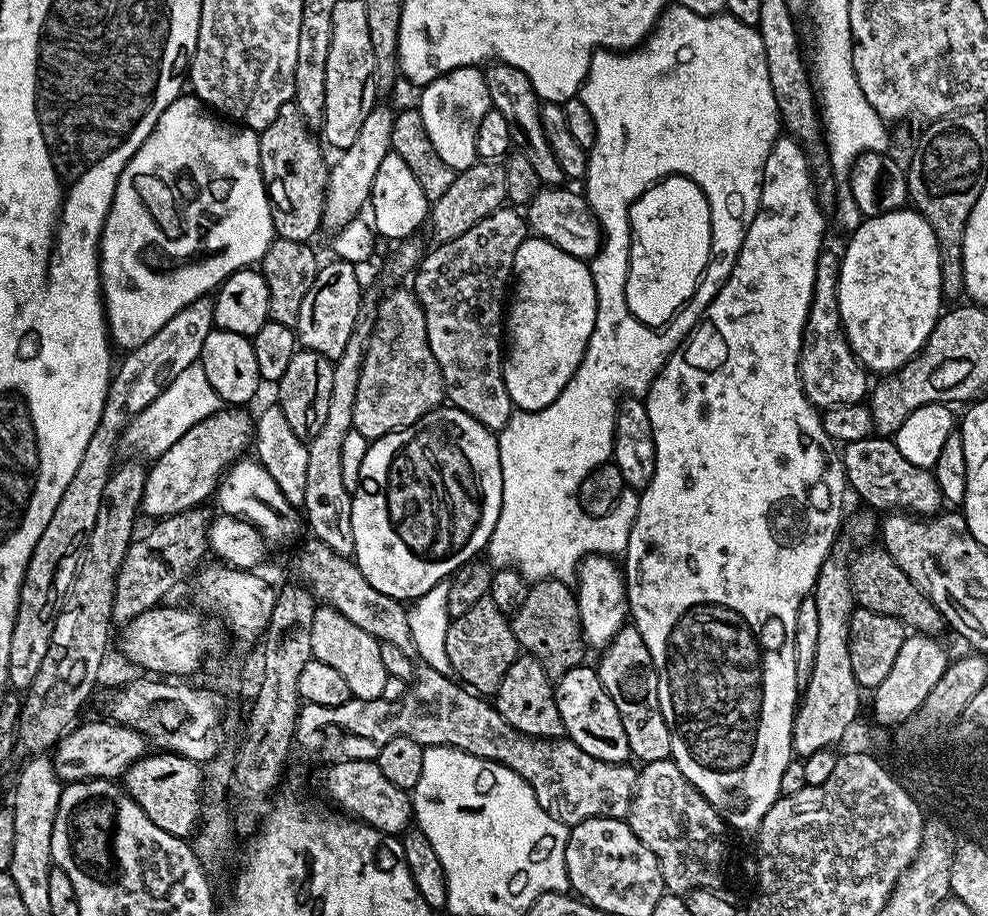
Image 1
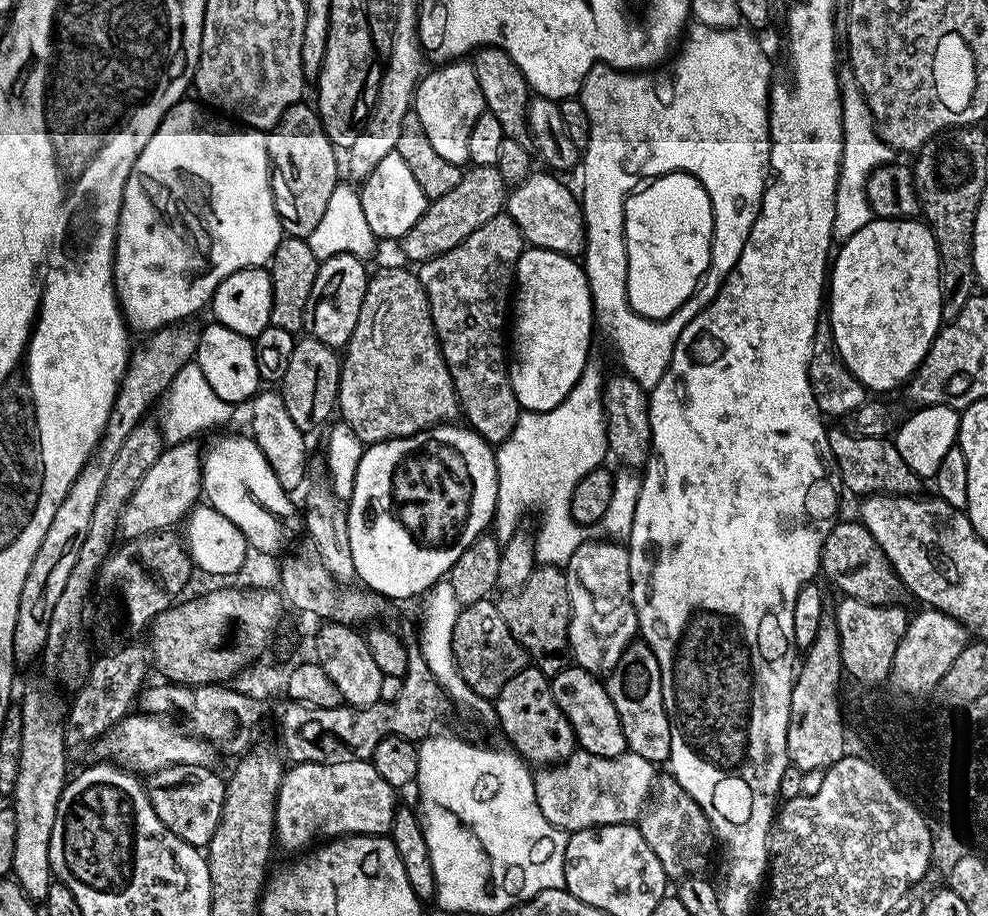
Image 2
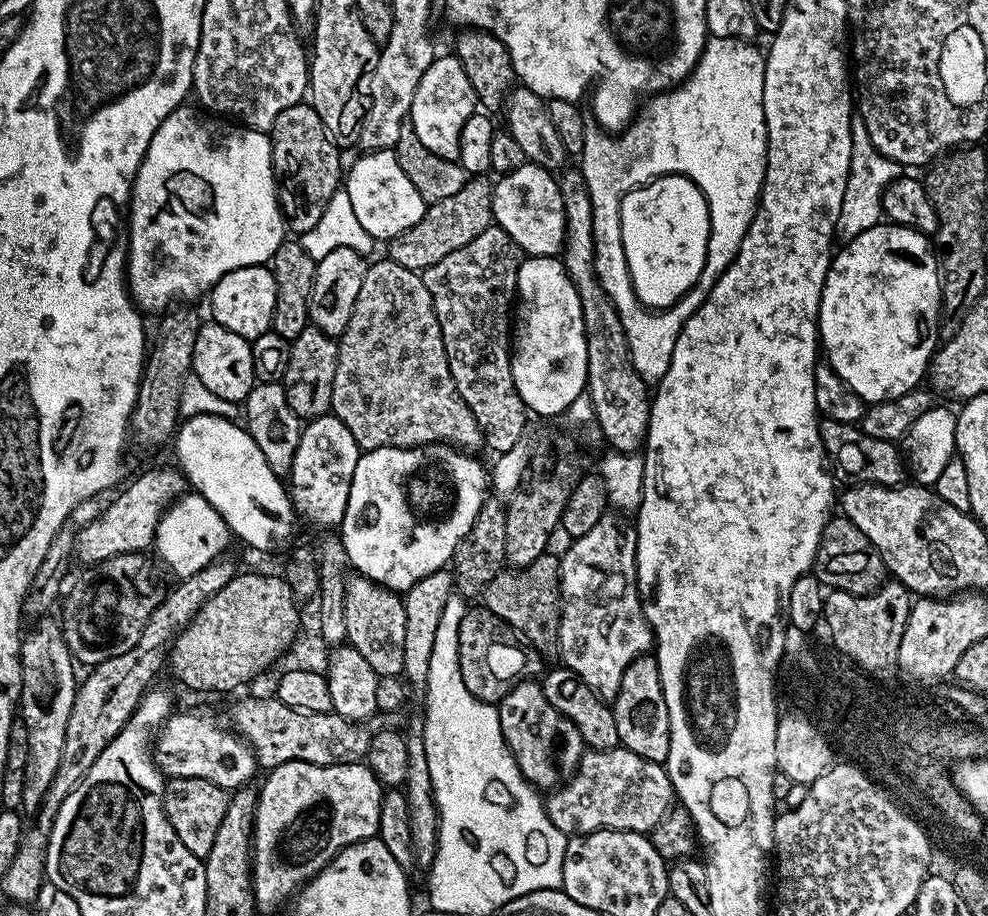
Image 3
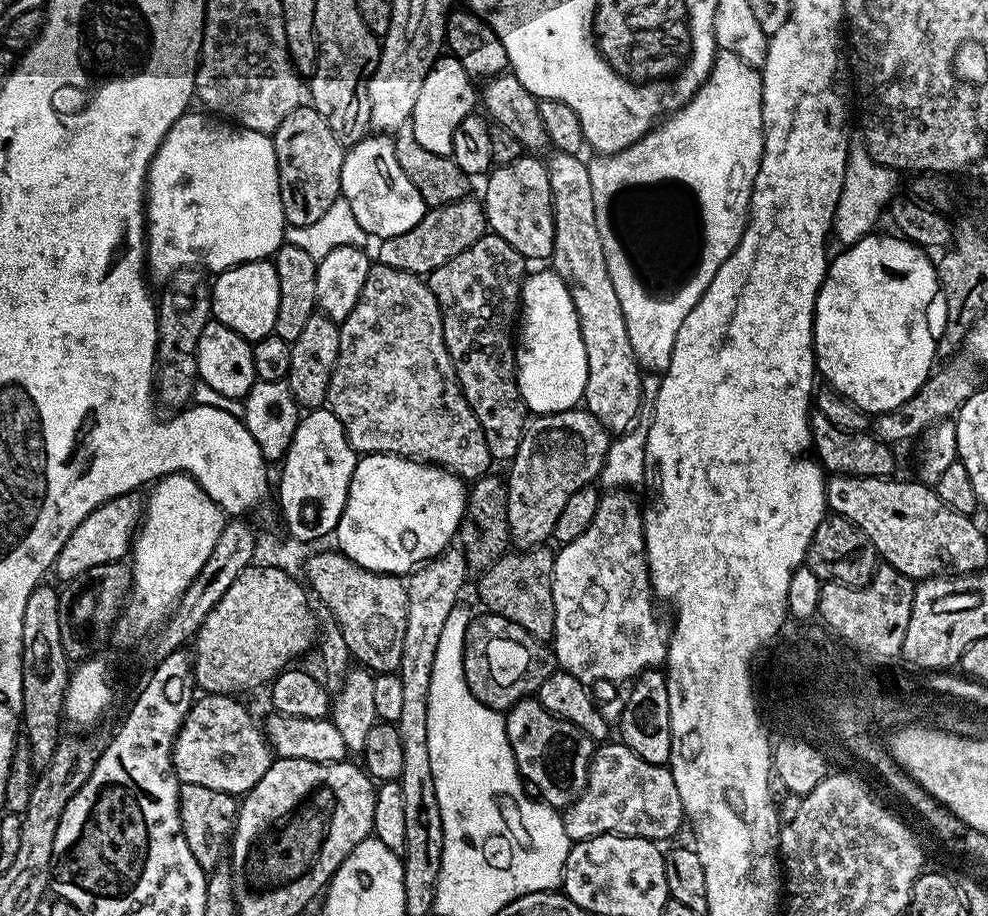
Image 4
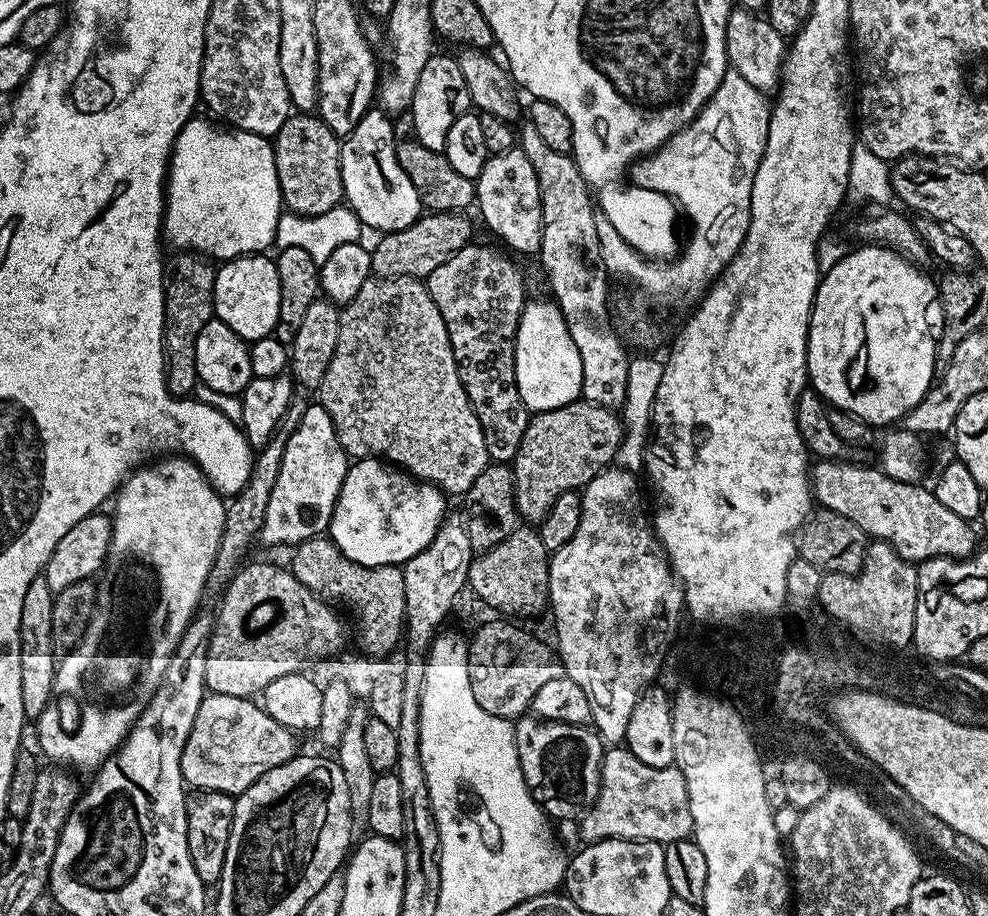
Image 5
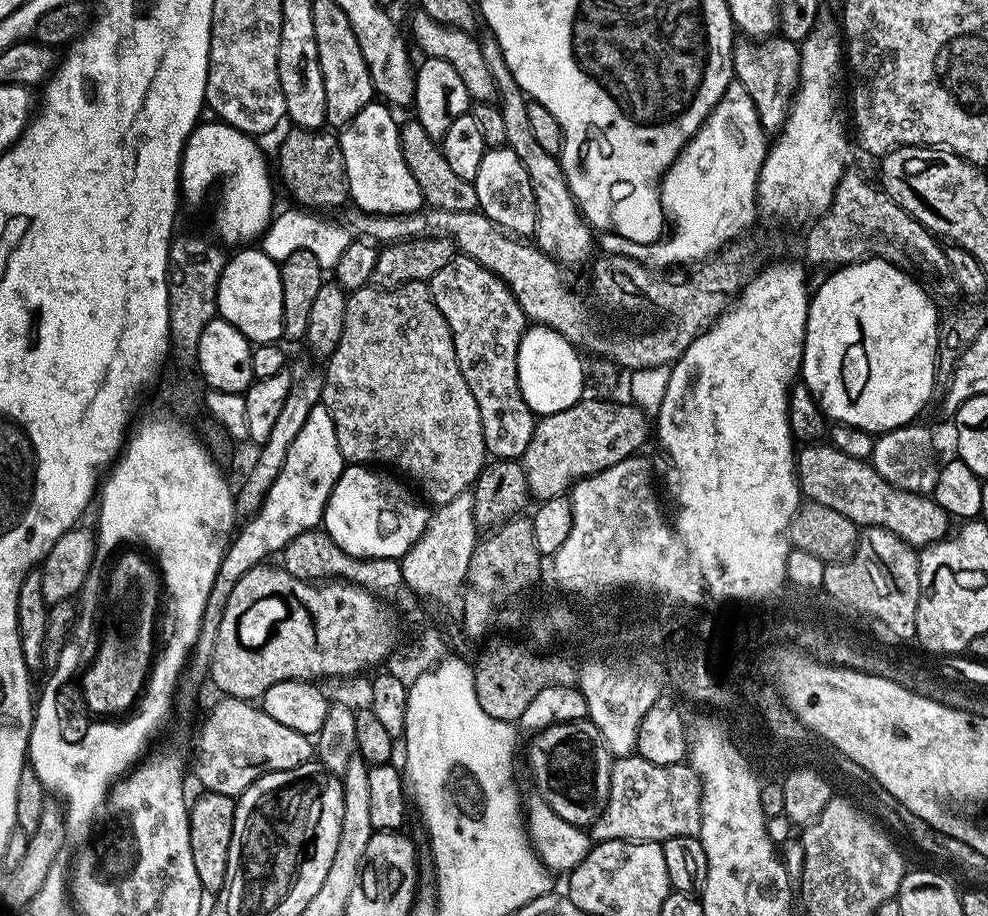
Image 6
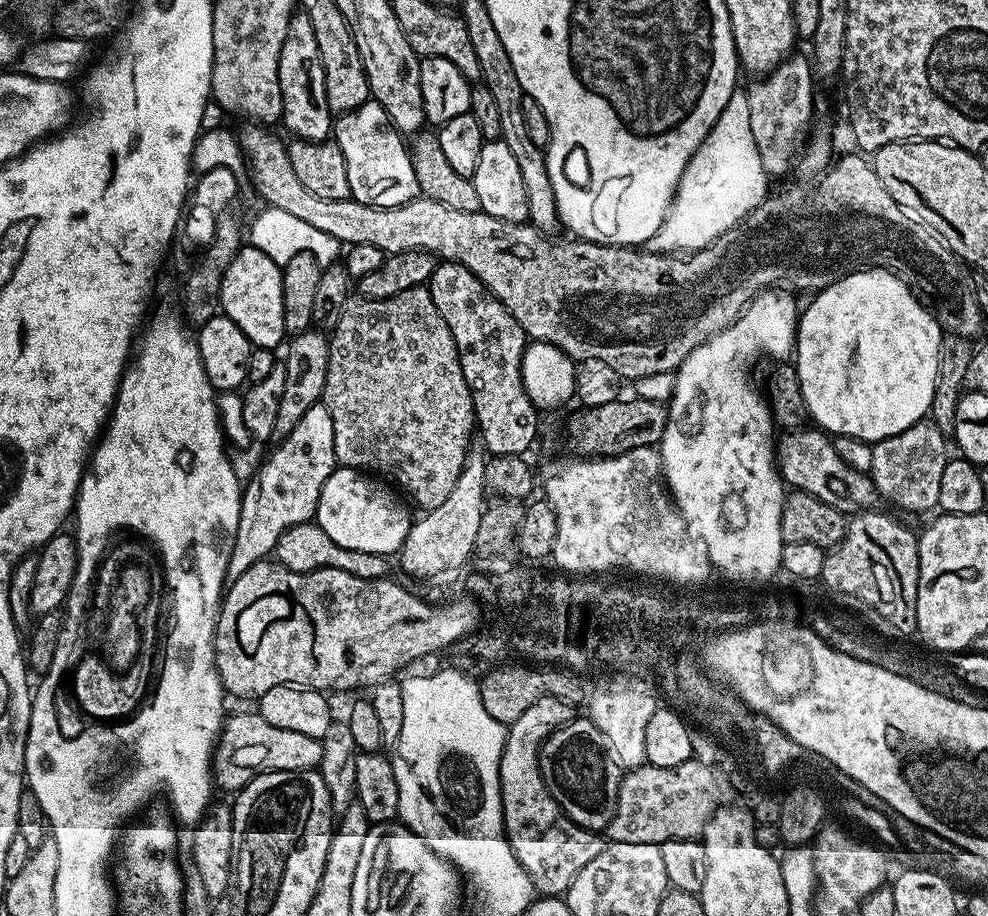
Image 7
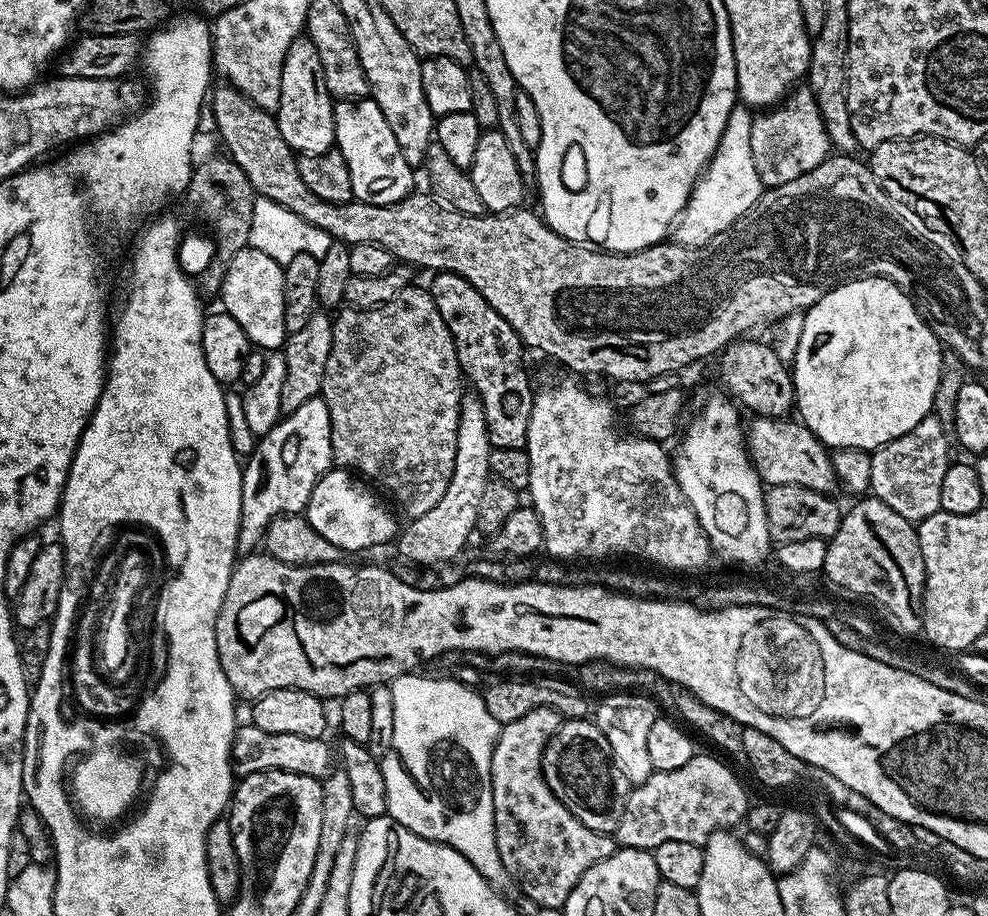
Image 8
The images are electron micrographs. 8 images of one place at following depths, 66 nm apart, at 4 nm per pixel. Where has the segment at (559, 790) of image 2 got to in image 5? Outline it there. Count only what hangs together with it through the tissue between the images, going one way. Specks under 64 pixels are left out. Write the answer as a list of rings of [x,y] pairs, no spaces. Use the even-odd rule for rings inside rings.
[[[612,746],[605,751],[600,767],[600,789],[592,807],[579,817],[581,841],[593,840],[653,840],[659,844],[669,844],[675,840],[686,840],[693,835],[690,818],[690,798],[686,794],[686,778],[675,766],[659,768],[638,762],[626,746]]]

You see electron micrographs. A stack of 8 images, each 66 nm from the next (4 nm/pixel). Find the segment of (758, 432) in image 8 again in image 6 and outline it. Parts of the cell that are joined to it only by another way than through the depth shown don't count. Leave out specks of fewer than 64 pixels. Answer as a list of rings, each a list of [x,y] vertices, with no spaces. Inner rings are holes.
[[[808,442],[796,454],[796,479],[800,482],[800,491],[809,501],[830,506],[830,510],[838,510],[838,514],[846,514],[857,526],[879,526],[889,528],[898,538],[902,538],[917,550],[923,550],[929,544],[937,544],[949,535],[950,517],[936,504],[931,495],[920,495],[918,492],[907,492],[884,481],[868,460],[850,458],[850,454],[842,454],[842,450],[833,448],[828,442]]]

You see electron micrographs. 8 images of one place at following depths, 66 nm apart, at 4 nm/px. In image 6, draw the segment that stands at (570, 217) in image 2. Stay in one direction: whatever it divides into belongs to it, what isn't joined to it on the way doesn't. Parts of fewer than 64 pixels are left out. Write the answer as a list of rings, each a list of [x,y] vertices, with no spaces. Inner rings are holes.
[[[507,146],[487,149],[482,158],[482,166],[478,166],[475,178],[478,208],[489,216],[495,227],[517,237],[528,238],[536,231],[536,203],[534,202],[534,186],[530,186],[530,174],[526,174],[526,166]]]

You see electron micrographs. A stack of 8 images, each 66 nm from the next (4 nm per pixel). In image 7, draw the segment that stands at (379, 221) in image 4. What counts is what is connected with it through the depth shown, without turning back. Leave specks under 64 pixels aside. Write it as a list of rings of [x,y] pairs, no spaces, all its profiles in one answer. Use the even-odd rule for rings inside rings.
[[[369,98],[362,106],[343,113],[335,121],[334,139],[336,145],[342,150],[342,158],[346,158],[346,174],[350,178],[350,190],[352,191],[351,199],[370,206],[385,208],[386,206],[402,206],[420,196],[418,178],[414,178],[414,166],[408,157],[408,144],[405,137],[397,132],[386,110],[382,110],[377,100]]]

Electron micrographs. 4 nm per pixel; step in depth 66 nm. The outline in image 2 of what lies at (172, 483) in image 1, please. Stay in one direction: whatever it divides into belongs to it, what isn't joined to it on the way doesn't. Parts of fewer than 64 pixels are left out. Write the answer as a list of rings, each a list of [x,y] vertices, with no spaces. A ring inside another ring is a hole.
[[[195,439],[182,444],[165,447],[163,454],[146,470],[146,478],[138,482],[138,490],[130,498],[126,510],[120,512],[119,535],[128,540],[137,540],[140,536],[150,536],[153,532],[171,529],[185,519],[193,508],[197,507],[202,496],[202,448]]]

